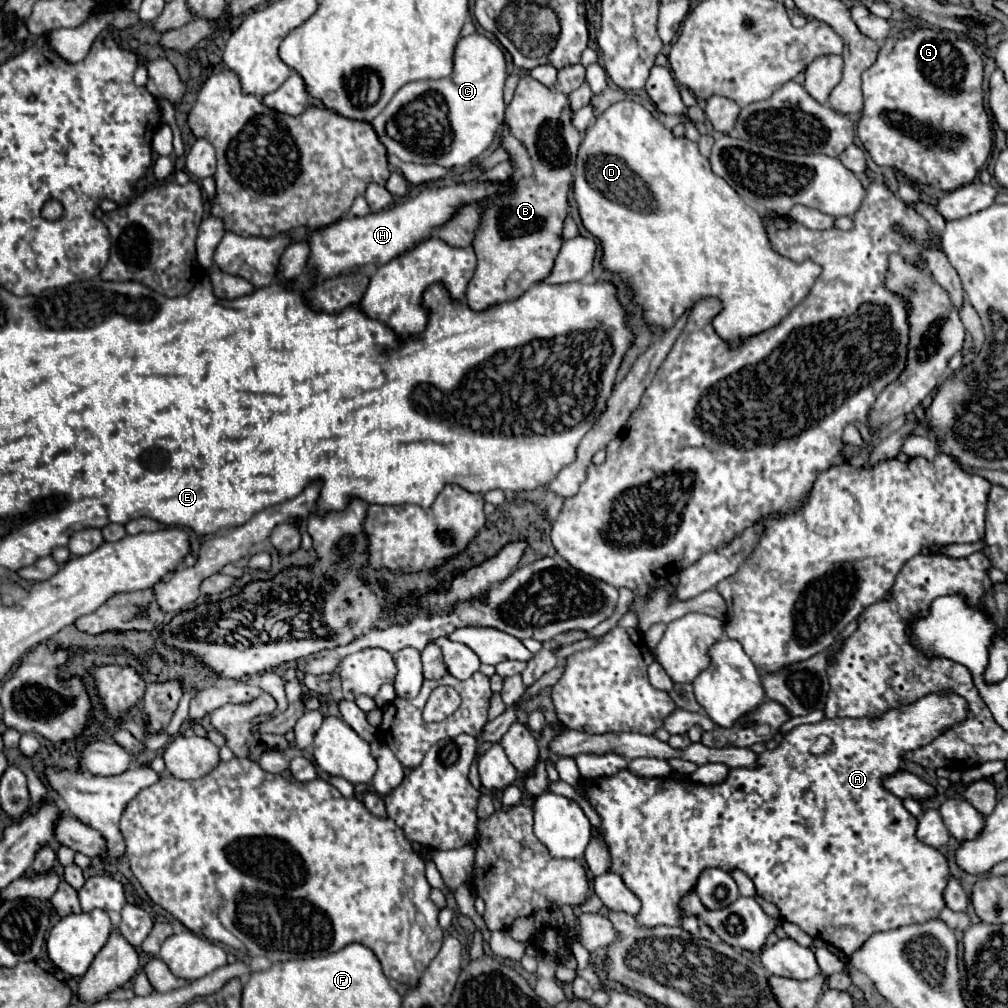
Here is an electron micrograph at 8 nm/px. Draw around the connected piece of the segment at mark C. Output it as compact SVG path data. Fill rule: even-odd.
M474 32L470 36L464 36L458 40L456 54L454 54L454 72L448 78L440 80L418 80L404 84L394 98L388 102L388 106L372 120L372 126L380 138L380 142L386 146L388 154L398 156L402 162L416 162L416 164L438 164L444 168L456 168L456 166L470 166L494 140L502 120L504 120L504 52L500 46L496 46L490 38ZM386 126L396 128L392 136L388 136Z

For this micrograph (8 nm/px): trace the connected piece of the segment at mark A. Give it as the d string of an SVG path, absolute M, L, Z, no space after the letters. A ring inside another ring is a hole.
M930 692L922 698L918 698L916 702L910 704L900 704L896 708L888 708L882 716L874 716L874 718L824 718L816 724L802 724L796 726L792 732L786 734L786 738L782 738L782 742L778 744L778 748L774 750L766 750L762 754L758 754L758 766L756 768L732 768L728 778L720 784L694 784L688 778L676 778L674 774L664 776L664 778L642 778L642 776L634 776L630 770L620 770L614 776L602 776L596 780L582 780L582 790L586 800L590 802L590 806L598 812L600 816L600 826L594 830L608 846L610 852L610 872L622 876L624 884L630 888L630 892L636 894L636 898L640 900L640 912L636 914L636 920L642 926L680 926L682 924L682 910L680 910L680 900L694 890L696 880L700 876L700 872L704 868L722 868L726 872L732 870L742 870L756 886L756 894L772 904L778 906L782 918L786 922L796 924L798 928L802 928L806 934L810 934L812 938L822 938L826 942L830 942L832 946L840 948L842 952L846 952L848 956L860 948L860 944L864 944L864 940L868 940L868 936L872 936L872 932L878 930L888 930L888 928L898 928L898 926L906 926L906 924L918 924L920 920L930 920L936 918L940 914L940 910L944 908L944 884L948 880L948 864L946 858L934 848L934 846L926 846L924 842L920 842L916 838L916 828L918 828L918 820L902 806L902 800L898 796L894 796L892 792L888 792L884 788L884 778L896 774L900 770L900 764L904 762L904 754L912 752L916 748L922 748L926 744L930 744L934 738L938 738L944 730L964 722L968 716L968 704L962 696L954 694L954 692L944 692L944 694L936 694ZM826 734L832 740L832 750L814 756L810 752L810 746L814 744L816 736Z

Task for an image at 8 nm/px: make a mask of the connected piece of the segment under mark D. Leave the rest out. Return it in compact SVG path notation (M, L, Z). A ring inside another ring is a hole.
M632 100L612 104L586 128L576 158L574 196L584 228L602 244L602 264L606 270L624 276L644 308L646 322L658 328L672 328L684 308L692 308L704 296L716 296L722 300L724 312L712 324L720 338L740 344L740 340L776 326L804 300L822 270L810 260L794 264L772 252L758 212L710 170L710 162L698 152L698 144L686 136L674 136L642 104Z

